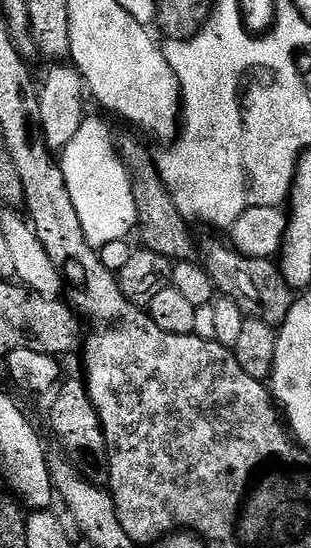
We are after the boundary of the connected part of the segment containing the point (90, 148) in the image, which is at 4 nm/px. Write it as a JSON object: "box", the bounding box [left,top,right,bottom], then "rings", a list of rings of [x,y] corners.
{"box":[59,118,138,250],"rings":[[[86,118],[79,126],[79,134],[71,138],[59,156],[67,194],[71,194],[75,214],[79,214],[79,222],[83,222],[83,234],[87,234],[92,248],[98,250],[107,246],[107,242],[126,239],[128,232],[138,227],[132,178],[114,148],[114,141],[114,133],[109,133],[103,121]]]}

